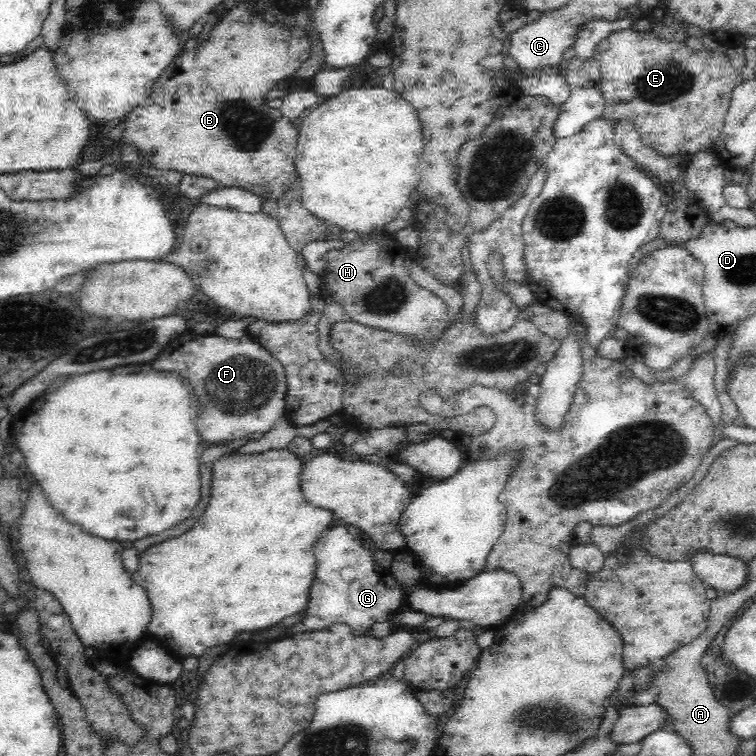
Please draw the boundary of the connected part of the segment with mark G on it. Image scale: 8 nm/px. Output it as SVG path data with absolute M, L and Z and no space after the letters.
M343 525L334 526L324 532L313 548L316 557L316 576L310 588L310 603L306 620L292 625L284 634L318 631L332 625L344 623L351 626L357 635L367 635L372 624L389 620L396 615L404 600L404 584L391 577L390 570L380 566L372 557L372 552L364 548Z

